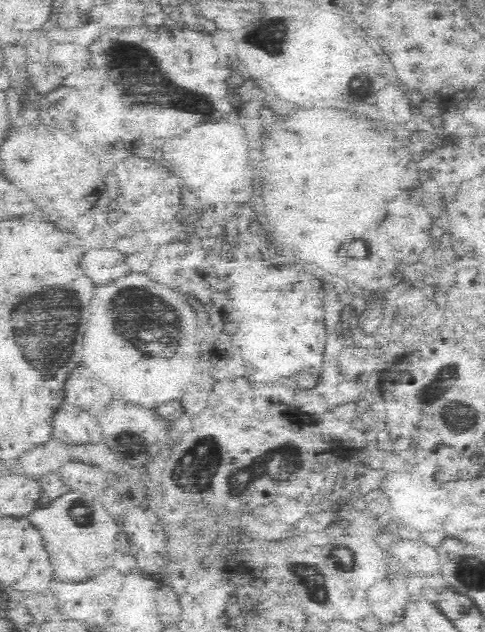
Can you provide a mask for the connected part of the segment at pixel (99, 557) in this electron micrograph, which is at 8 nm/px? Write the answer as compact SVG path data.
M68 490L45 507L36 507L30 518L50 553L56 580L85 581L105 566L124 559L123 547L116 546L119 529L99 496Z

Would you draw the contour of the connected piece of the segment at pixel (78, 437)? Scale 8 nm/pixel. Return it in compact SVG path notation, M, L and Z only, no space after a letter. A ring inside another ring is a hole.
M66 402L56 410L51 435L72 445L103 441L99 418Z

